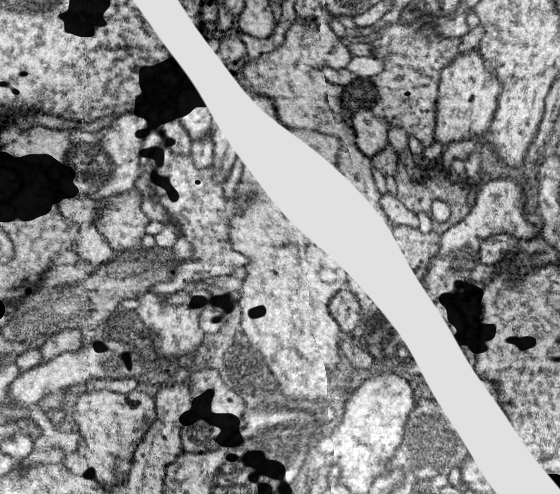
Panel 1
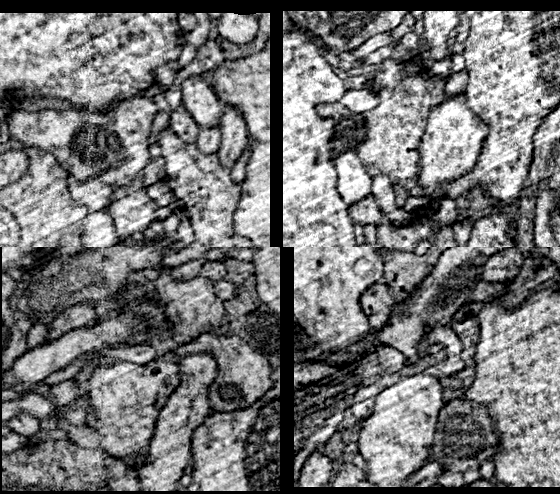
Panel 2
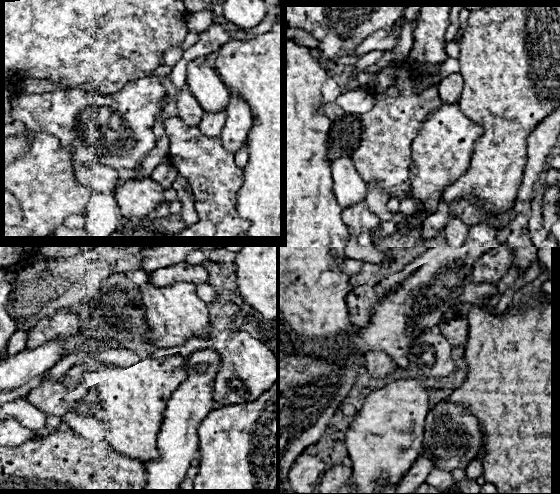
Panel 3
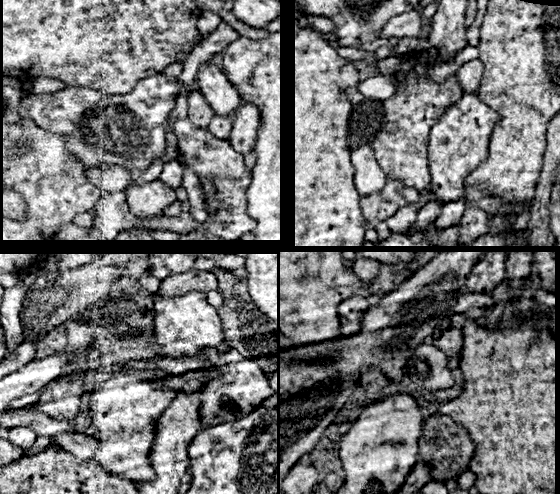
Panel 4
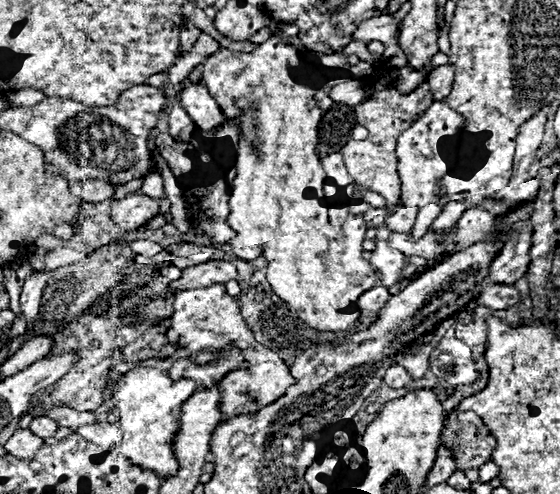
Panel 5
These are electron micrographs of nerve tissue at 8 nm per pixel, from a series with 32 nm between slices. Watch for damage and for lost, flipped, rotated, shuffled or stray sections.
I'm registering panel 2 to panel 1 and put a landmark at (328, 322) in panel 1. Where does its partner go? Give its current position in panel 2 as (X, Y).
(360, 318)

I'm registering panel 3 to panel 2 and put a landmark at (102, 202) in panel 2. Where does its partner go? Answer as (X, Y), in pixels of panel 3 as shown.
(106, 183)

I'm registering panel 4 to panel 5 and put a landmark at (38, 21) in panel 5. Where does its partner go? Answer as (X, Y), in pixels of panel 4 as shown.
(56, 10)

